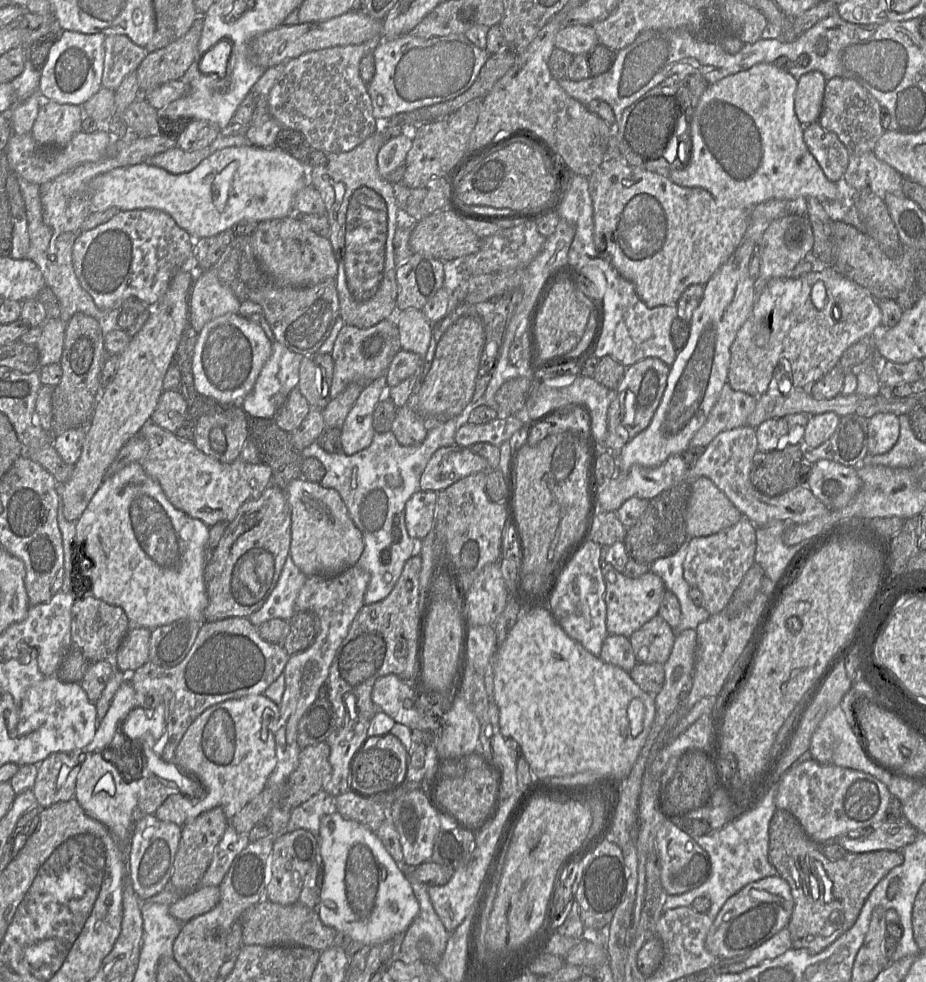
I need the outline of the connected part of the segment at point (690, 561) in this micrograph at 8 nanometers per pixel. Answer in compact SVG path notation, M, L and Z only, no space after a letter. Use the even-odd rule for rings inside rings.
M744 517L733 526L714 535L689 539L683 576L691 587L701 591L701 607L710 615L725 611L735 590L755 563L756 528L754 523Z

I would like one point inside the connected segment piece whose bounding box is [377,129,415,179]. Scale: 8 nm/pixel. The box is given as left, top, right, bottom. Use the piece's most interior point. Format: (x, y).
(392, 154)

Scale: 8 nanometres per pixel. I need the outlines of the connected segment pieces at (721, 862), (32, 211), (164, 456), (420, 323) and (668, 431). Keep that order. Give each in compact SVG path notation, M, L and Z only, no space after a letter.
M770 789L767 796L718 831L694 838L709 856L708 880L685 893L668 895L663 912L682 906L695 910L692 903L697 897L704 896L711 901L711 906L705 913L715 918L725 902L743 887L763 878L777 875L776 868L769 861L769 824L777 809L775 799L775 789Z
M20 178L20 189L25 202L28 221L27 230L30 239L26 259L33 261L39 267L46 286L50 287L58 299L60 304L60 319L64 322L69 322L75 313L82 312L95 318L99 322L104 334L108 331L121 329L117 323L120 310L105 312L99 309L90 294L82 288L75 274L72 250L78 233L55 231L45 224L39 186Z
M151 421L147 422L138 433L147 440L149 445L147 454L140 461L145 472L160 484L167 499L176 509L209 527L219 522L230 522L244 503L258 498L271 484L271 468L262 462L246 463L239 458L232 463L220 462L198 449L192 440L181 439L175 433Z
M409 308L396 312L400 349L424 356L430 346L433 325L421 310Z
M743 240L729 260L704 285L703 298L689 321L688 341L684 348L677 352L670 366L665 391L649 426L631 439L620 452L621 471L628 471L635 465L656 467L664 463L671 455L680 455L688 448L694 434L706 421L721 390L727 384L731 345L737 332L751 315L758 293L758 281L752 279L749 274L750 261L756 250L757 245Z

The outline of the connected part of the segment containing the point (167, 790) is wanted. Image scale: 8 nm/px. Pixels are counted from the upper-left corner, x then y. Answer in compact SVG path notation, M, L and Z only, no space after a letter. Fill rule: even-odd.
M155 775L140 778L138 794L138 812L154 815L159 806L171 795L179 794L179 789L172 782L168 782Z

